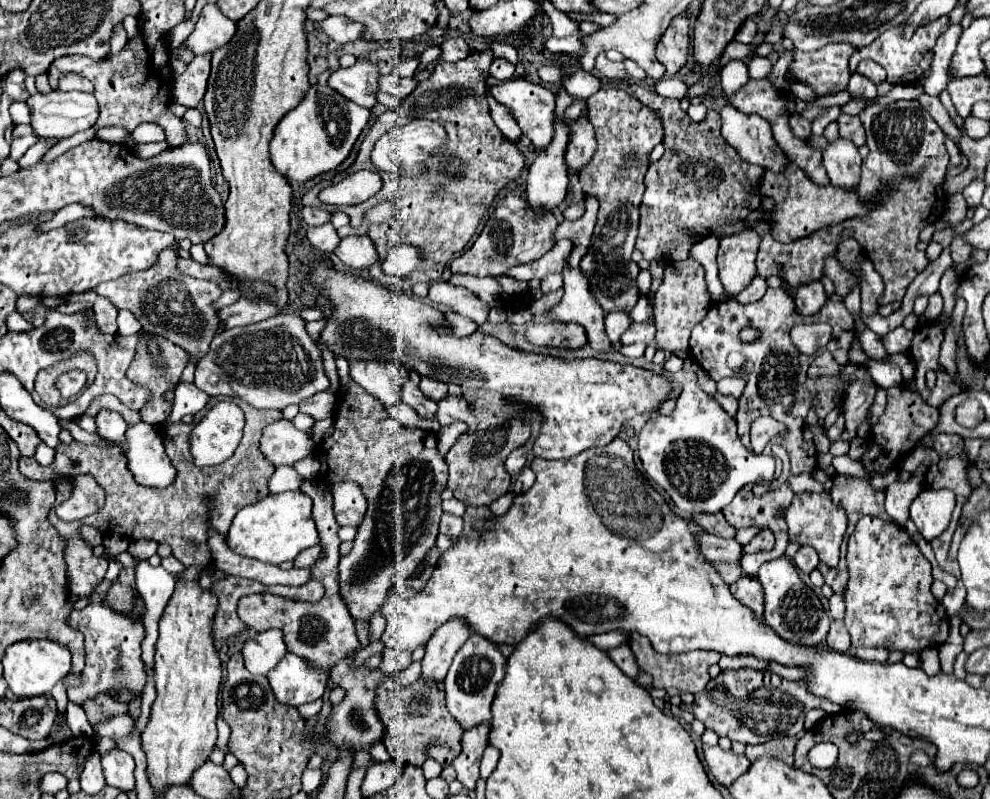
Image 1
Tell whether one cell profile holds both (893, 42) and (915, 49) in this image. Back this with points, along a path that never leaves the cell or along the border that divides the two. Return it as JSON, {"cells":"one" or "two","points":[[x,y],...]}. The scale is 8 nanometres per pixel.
{"cells":"one","points":[[906,45]]}

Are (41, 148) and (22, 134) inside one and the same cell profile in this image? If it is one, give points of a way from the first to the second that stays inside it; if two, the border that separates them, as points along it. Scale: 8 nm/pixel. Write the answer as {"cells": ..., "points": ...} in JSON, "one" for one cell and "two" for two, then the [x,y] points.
{"cells":"two","points":[[17,162],[33,145],[35,145],[35,143],[38,143],[38,140]]}

